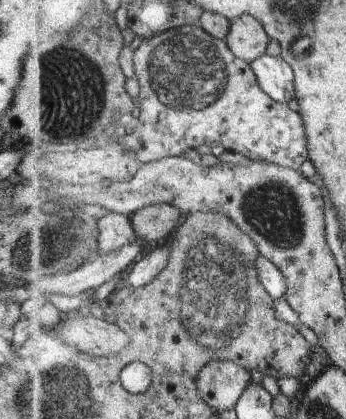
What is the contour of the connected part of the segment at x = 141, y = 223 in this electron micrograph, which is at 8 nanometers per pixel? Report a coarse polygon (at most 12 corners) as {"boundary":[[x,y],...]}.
{"boundary":[[178,206],[142,208],[131,217],[138,239],[168,242],[184,218]]}

